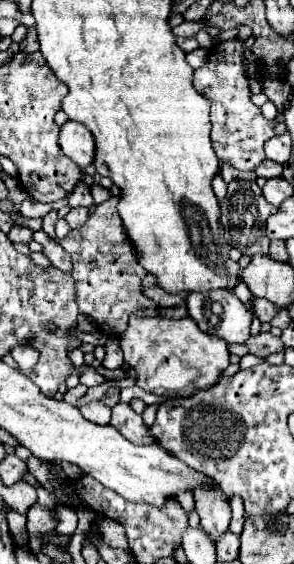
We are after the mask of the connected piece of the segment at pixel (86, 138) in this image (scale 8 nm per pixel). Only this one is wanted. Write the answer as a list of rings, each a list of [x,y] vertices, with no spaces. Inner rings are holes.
[[[67,120],[59,132],[61,150],[81,168],[93,162],[93,134],[73,120]]]

